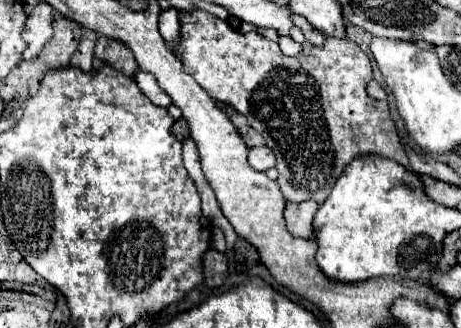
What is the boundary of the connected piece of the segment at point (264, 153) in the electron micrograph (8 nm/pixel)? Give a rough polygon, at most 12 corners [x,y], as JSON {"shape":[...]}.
{"shape":[[269,147],[249,149],[249,165],[255,171],[275,167]]}

